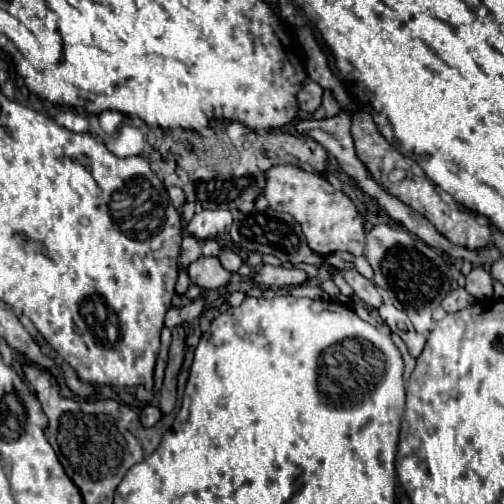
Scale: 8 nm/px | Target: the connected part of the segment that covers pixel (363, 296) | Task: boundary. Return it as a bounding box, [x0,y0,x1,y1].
[344,270,382,308]

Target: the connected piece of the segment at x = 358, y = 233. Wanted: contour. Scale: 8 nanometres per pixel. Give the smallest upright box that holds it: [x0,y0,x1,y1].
[264,166,366,256]

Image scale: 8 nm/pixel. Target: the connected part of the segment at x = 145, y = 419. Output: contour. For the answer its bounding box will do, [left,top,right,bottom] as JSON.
[140,406,162,428]

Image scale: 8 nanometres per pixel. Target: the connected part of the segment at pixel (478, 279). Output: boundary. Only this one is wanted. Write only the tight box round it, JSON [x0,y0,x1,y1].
[466,268,492,300]

